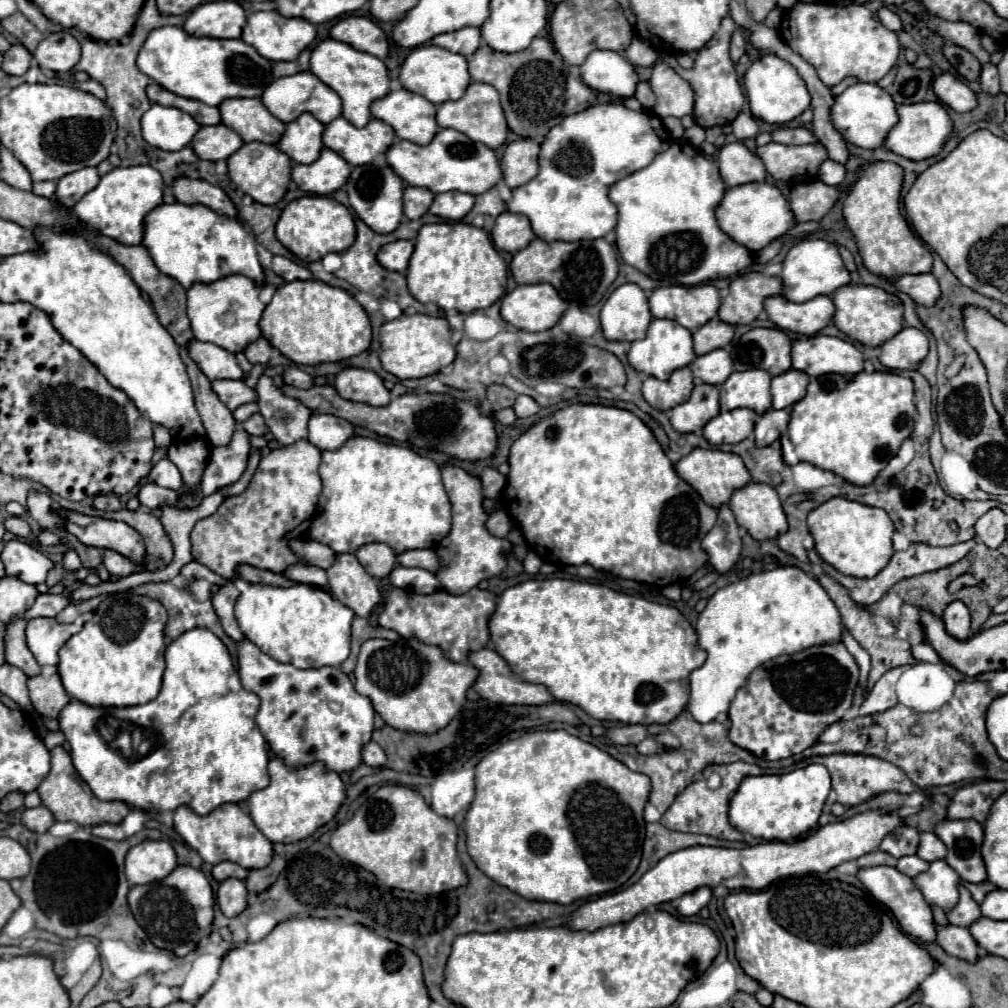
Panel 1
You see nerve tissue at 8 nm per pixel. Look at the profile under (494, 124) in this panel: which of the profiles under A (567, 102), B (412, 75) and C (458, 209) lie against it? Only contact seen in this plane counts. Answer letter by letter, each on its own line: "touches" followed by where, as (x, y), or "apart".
A: touches (499, 100)
B: touches (457, 98)
C: apart

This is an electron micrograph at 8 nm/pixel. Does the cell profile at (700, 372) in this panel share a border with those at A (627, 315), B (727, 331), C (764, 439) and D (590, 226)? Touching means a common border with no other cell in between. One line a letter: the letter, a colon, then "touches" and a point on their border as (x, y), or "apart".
A: apart
B: touches (708, 351)
C: apart
D: apart

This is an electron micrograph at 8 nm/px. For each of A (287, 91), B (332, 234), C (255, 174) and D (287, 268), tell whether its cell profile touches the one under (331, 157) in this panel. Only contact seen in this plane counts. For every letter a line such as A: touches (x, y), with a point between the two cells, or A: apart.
A: apart
B: touches (319, 194)
C: touches (290, 173)
D: apart

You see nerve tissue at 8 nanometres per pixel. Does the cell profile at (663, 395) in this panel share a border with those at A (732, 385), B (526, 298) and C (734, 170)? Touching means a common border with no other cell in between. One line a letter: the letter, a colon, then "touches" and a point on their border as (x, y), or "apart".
A: apart
B: apart
C: apart

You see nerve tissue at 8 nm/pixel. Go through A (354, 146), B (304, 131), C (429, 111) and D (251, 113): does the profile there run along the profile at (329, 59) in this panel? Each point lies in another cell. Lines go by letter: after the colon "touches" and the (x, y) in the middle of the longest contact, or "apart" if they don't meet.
A: touches (353, 124)
B: apart
C: touches (376, 99)
D: apart

